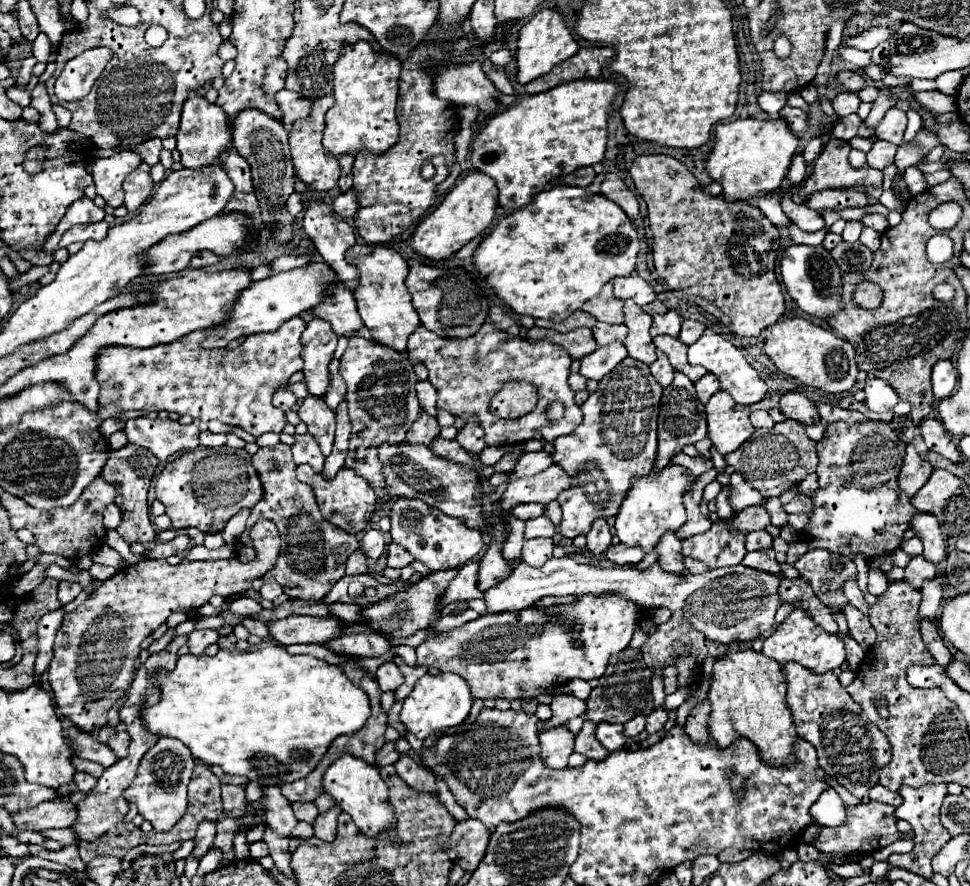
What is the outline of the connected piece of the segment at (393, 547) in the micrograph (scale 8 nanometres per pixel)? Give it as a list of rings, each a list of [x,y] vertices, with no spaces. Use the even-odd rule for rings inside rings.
[[[390,543],[390,547],[388,547],[388,557],[386,557],[386,563],[388,563],[388,567],[398,567],[398,569],[402,569],[402,567],[406,567],[410,561],[414,561],[404,549],[400,549],[396,543]]]

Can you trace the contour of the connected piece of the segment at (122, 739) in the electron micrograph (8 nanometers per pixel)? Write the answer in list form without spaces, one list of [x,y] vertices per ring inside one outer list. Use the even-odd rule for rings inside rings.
[[[118,731],[118,733],[110,735],[110,739],[108,739],[108,747],[110,747],[118,757],[126,757],[126,755],[128,755],[128,743],[130,743],[128,731]]]

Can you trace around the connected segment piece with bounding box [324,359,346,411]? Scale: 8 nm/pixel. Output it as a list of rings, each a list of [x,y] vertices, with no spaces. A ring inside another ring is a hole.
[[[332,359],[330,361],[330,385],[324,395],[324,401],[328,403],[328,407],[332,411],[336,411],[336,407],[344,399],[344,395],[346,395],[346,383],[338,371],[338,359]]]

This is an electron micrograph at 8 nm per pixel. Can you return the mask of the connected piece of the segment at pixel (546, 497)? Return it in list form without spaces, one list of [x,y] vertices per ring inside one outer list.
[[[550,465],[538,475],[510,481],[502,497],[502,507],[508,513],[516,503],[548,505],[560,495],[560,491],[566,491],[570,485],[572,477],[562,467]]]

